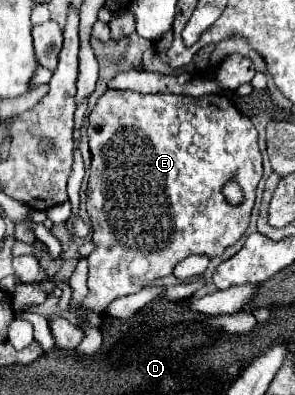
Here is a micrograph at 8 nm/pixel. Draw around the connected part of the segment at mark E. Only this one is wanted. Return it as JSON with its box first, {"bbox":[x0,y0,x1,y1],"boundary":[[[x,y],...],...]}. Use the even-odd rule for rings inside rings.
{"bbox":[83,91,263,313],"boundary":[[[119,91],[119,93],[103,93],[89,117],[89,147],[91,147],[91,175],[89,175],[89,189],[87,189],[87,213],[93,225],[93,245],[95,249],[89,253],[87,261],[89,261],[89,275],[87,275],[87,287],[89,287],[89,295],[83,299],[83,305],[95,313],[105,313],[107,305],[119,297],[131,295],[139,289],[143,289],[145,285],[149,285],[151,281],[171,275],[173,267],[183,261],[189,255],[205,255],[209,259],[223,255],[223,251],[231,245],[235,245],[241,235],[247,231],[249,227],[249,219],[251,219],[251,209],[255,203],[255,189],[257,183],[261,181],[263,175],[263,165],[261,165],[261,151],[257,145],[257,131],[251,123],[249,117],[241,115],[233,103],[223,97],[223,95],[201,95],[201,97],[187,97],[187,95],[173,95],[173,93],[153,93],[153,95],[141,95],[135,91]],[[235,177],[245,193],[245,199],[241,205],[229,205],[225,201],[225,197],[221,195],[221,187],[223,183]]]}

